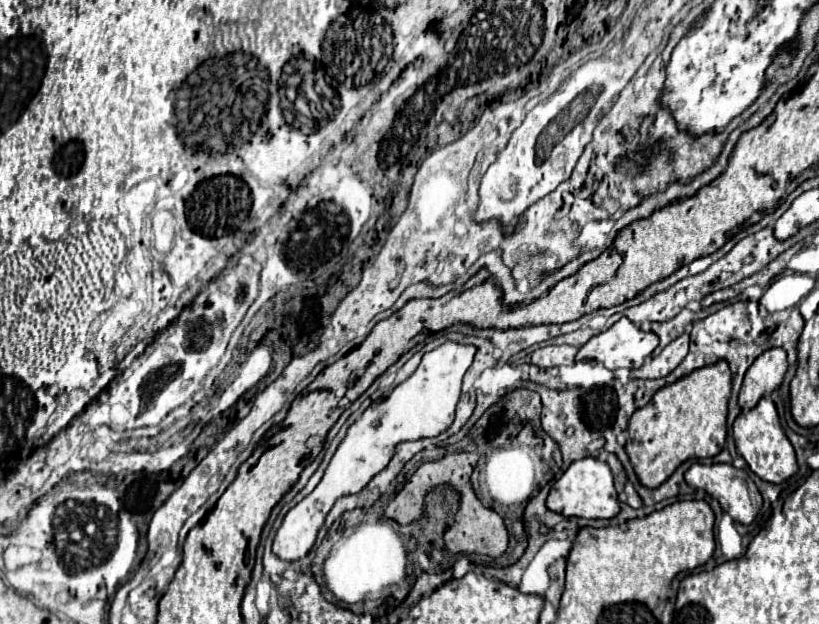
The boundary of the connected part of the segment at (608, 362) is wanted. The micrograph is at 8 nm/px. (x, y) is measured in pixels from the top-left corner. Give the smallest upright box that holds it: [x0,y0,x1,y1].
[577,316,657,370]

